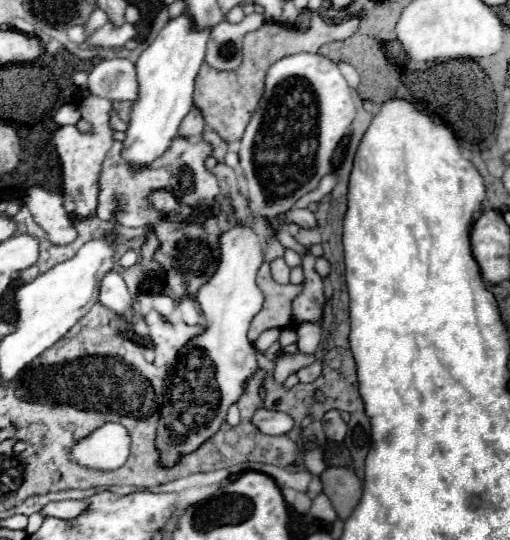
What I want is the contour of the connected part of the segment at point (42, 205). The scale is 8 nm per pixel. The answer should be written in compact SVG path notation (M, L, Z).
M32 186L26 192L24 204L30 208L34 220L46 230L50 242L70 244L76 238L74 218L64 210L62 196L42 186Z

